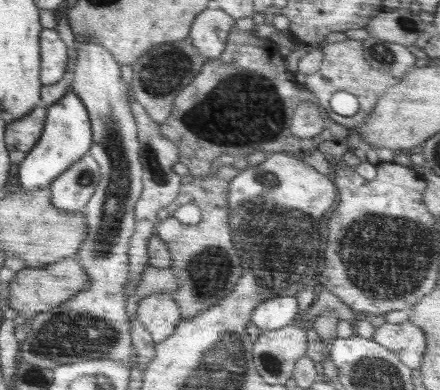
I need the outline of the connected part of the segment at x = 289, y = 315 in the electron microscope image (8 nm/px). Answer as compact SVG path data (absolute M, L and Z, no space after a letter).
M274 297L255 309L251 324L270 331L296 323L301 314L295 297Z

